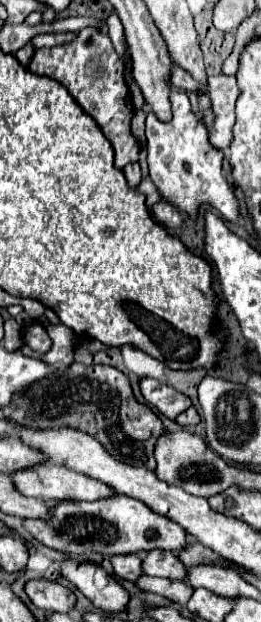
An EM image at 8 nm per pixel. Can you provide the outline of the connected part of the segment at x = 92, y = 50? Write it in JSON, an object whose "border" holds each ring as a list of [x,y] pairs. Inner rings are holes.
{"border":[[[96,27],[82,29],[76,39],[70,43],[50,47],[50,49],[36,49],[32,63],[28,69],[36,75],[46,75],[62,83],[68,93],[80,103],[80,107],[96,119],[100,129],[104,131],[106,139],[112,143],[116,151],[116,167],[124,167],[128,163],[138,161],[138,141],[132,135],[130,121],[134,117],[134,105],[130,99],[130,91],[124,79],[124,61],[116,53],[110,37]]]}

